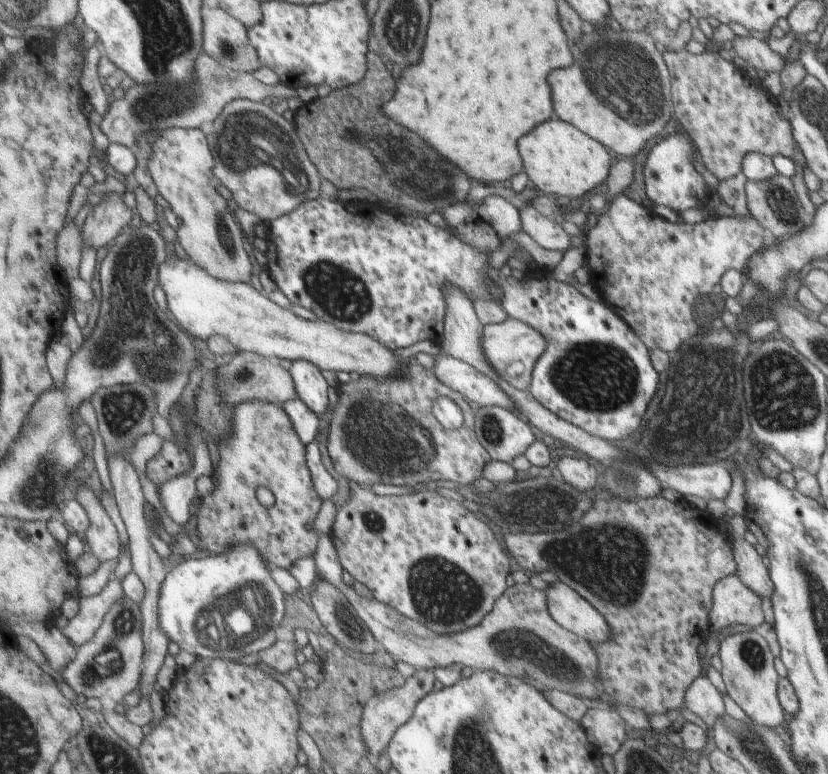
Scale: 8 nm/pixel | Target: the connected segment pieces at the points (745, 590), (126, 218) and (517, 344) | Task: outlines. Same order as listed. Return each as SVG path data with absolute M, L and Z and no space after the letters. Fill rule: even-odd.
M728 574L717 581L712 590L709 611L710 628L713 631L729 624L757 626L763 622L763 610L759 595L740 581L738 574Z
M107 194L101 203L95 204L83 223L83 243L95 250L109 248L121 231L137 221L134 209L129 209L123 202L123 194Z
M507 317L500 323L491 323L483 326L483 336L481 336L481 346L487 356L491 366L495 368L496 374L503 380L520 391L529 392L531 374L534 362L544 349L544 338L527 323L519 319Z

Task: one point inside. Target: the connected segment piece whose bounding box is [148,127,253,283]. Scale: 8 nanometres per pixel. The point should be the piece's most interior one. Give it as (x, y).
(182, 164)

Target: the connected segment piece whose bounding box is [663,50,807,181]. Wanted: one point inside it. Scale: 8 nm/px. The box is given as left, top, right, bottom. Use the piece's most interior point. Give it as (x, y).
(726, 115)

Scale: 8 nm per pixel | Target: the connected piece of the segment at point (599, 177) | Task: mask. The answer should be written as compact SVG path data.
M555 116L521 136L516 149L528 180L543 195L552 195L561 201L583 196L587 190L599 186L607 178L611 166L605 146Z

